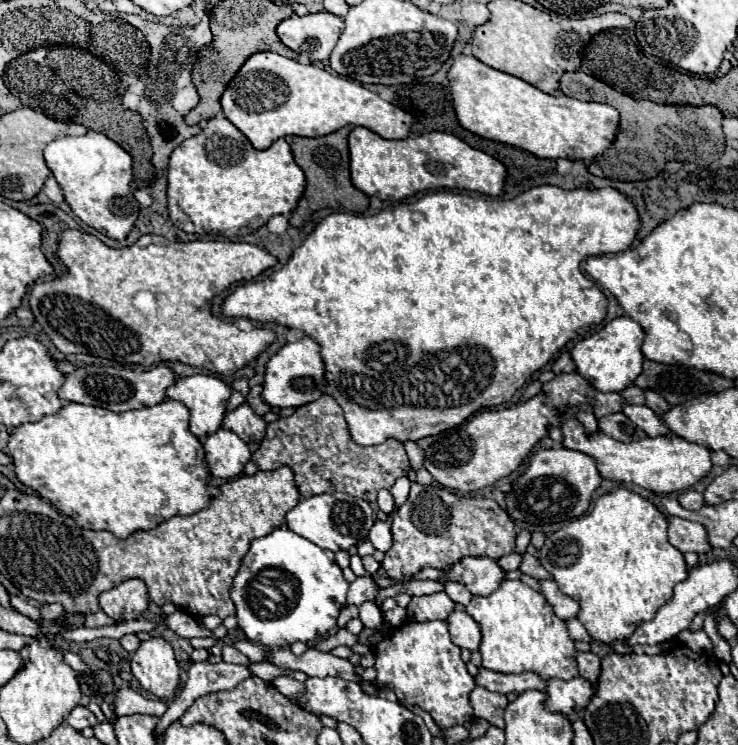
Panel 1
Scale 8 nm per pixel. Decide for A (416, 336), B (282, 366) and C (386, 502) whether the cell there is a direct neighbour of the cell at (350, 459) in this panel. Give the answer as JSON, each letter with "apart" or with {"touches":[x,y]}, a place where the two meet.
{"A":{"touches":[348,427]},"B":{"touches":[311,402]},"C":{"touches":[378,491]}}

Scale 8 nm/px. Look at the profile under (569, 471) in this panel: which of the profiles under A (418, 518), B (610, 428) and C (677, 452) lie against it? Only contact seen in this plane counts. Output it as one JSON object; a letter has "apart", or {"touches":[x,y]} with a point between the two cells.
{"A":{"touches":[509,516]},"B":"apart","C":{"touches":[587,455]}}

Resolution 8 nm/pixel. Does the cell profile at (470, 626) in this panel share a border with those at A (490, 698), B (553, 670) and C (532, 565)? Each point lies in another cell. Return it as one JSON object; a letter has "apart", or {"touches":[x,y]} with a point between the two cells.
{"A":"apart","B":{"touches":[479,627]},"C":"apart"}

